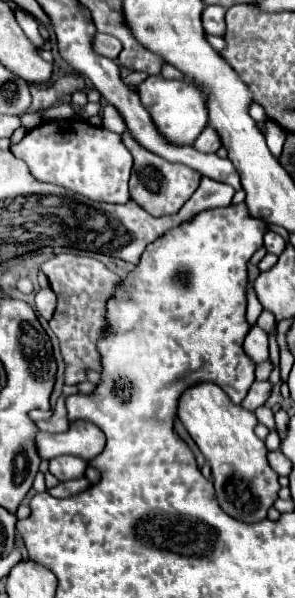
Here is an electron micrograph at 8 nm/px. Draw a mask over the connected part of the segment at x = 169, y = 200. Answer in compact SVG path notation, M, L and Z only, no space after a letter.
M123 134L123 140L133 156L133 170L129 180L131 200L135 200L141 208L145 208L153 216L167 216L167 214L179 212L179 208L197 190L201 176L191 168L185 168L183 164L171 164L167 160L161 160L159 156L153 156L153 152L145 152L145 148L141 148L139 144L133 144L133 140L129 140L129 136L125 134Z

